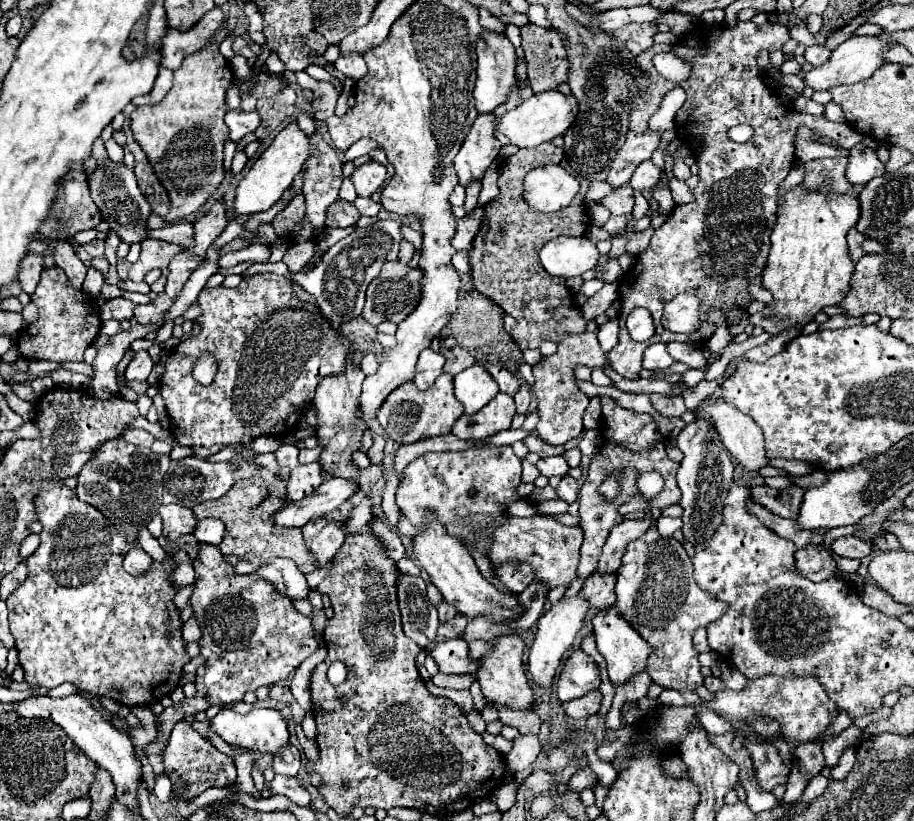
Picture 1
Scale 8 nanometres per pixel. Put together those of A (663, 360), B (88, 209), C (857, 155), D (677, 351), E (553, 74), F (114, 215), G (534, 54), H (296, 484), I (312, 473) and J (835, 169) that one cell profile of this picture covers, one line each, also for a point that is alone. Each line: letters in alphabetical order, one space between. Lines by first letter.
A
B
C
D
E G
F
H I
J

